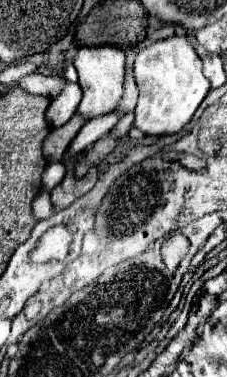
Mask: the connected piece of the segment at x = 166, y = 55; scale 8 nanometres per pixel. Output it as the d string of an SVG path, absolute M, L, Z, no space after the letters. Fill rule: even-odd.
M173 35L167 39L155 41L153 45L139 51L139 55L135 57L135 81L139 87L139 103L135 107L135 127L139 131L143 131L145 135L157 135L157 137L173 135L173 133L181 131L191 121L193 113L197 111L197 107L201 105L201 101L205 99L205 95L211 89L207 77L203 75L201 57L197 55L193 45L183 35L181 37Z

